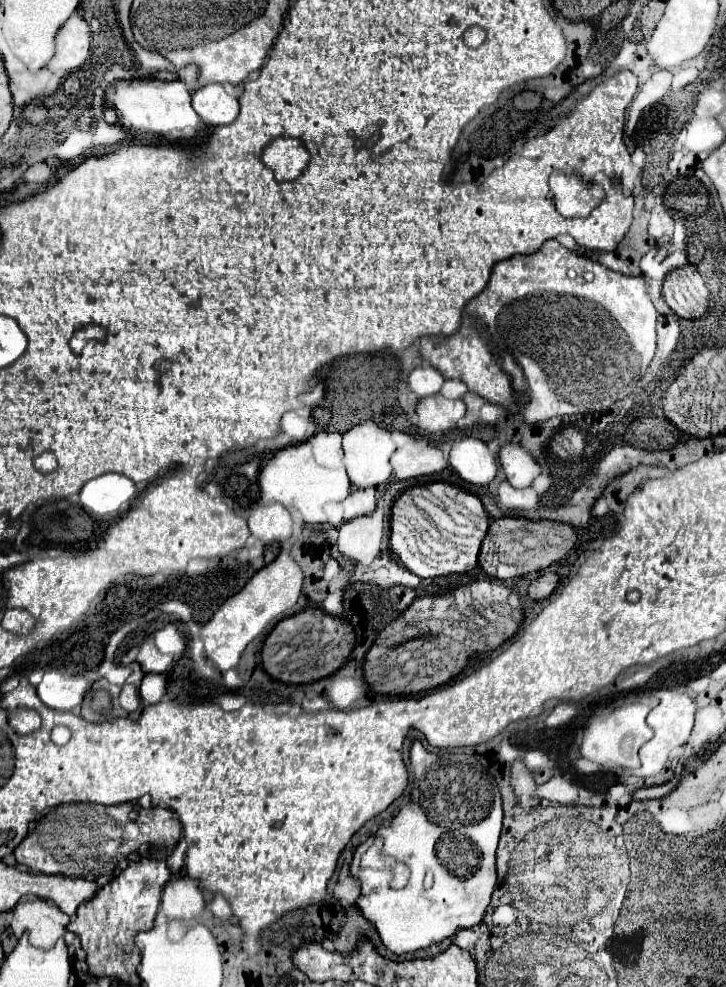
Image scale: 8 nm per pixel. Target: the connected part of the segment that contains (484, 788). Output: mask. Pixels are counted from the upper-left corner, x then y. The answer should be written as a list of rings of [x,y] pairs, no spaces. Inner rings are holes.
[[[413,740],[409,750],[409,764],[413,772],[413,792],[409,804],[405,804],[387,826],[381,826],[363,844],[355,848],[355,872],[361,874],[361,896],[357,906],[363,916],[373,922],[387,950],[395,954],[415,952],[427,948],[431,942],[443,942],[451,938],[459,928],[471,928],[481,922],[495,886],[495,848],[501,834],[501,794],[491,774],[479,764],[475,756],[467,754],[433,754],[423,748],[419,740]],[[381,842],[381,856],[389,856],[403,862],[409,870],[405,886],[393,886],[393,870],[359,868],[359,858],[373,844]]]

